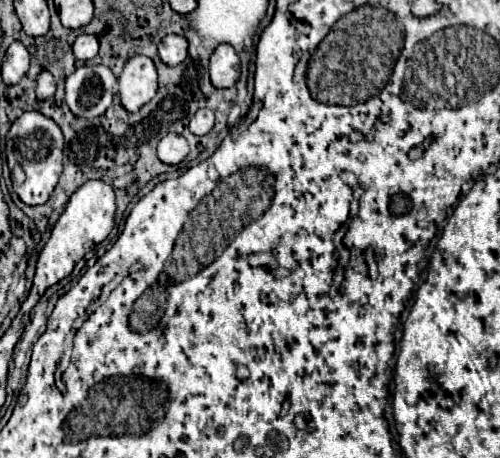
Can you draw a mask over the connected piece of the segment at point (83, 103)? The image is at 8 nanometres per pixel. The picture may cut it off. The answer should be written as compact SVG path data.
M82 65L66 77L66 103L76 117L100 117L112 105L114 85L116 77L106 65Z

